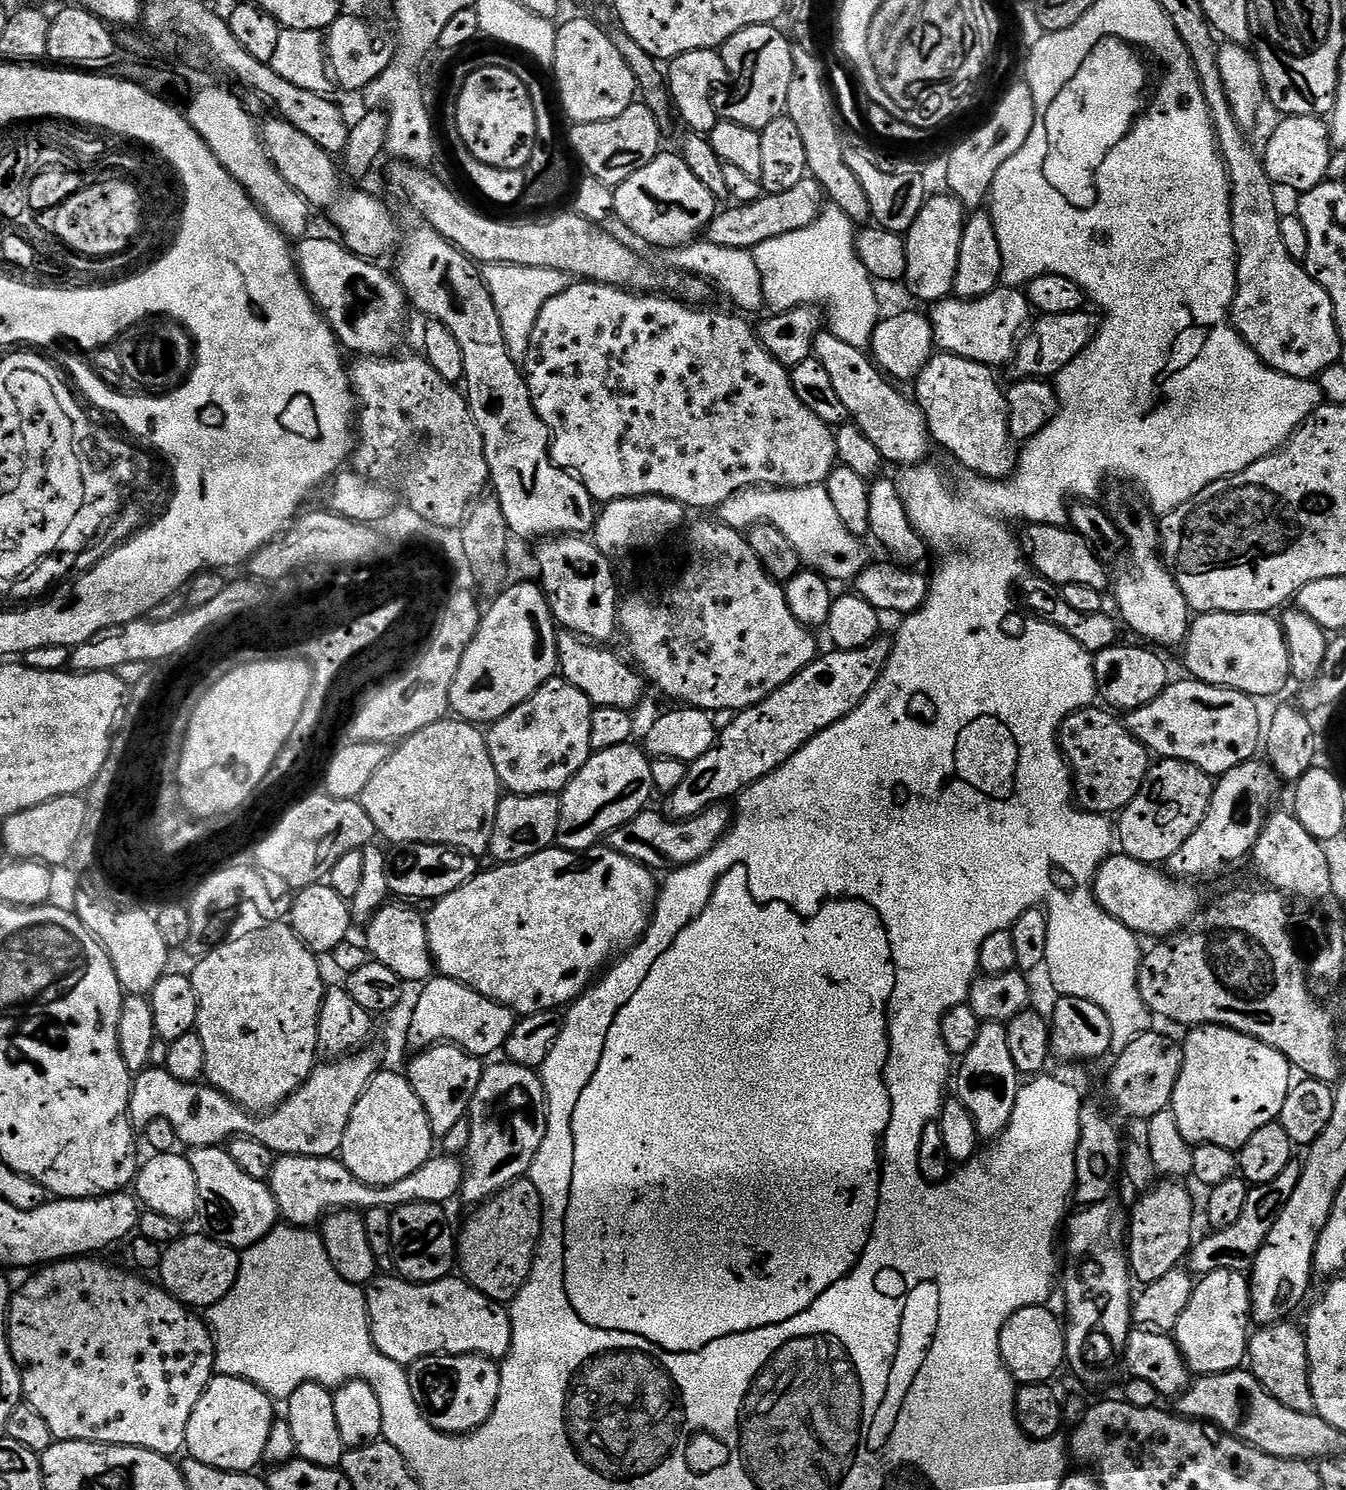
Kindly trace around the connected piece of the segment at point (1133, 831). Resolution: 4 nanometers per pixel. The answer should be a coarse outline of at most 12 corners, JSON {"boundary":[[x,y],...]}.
{"boundary":[[1161,759],[1119,813],[1123,855],[1160,866],[1198,830],[1214,780]]}

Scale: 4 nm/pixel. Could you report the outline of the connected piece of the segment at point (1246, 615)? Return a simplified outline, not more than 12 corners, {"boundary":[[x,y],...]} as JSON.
{"boundary":[[1205,612],[1182,651],[1189,677],[1253,698],[1290,680],[1267,612]]}

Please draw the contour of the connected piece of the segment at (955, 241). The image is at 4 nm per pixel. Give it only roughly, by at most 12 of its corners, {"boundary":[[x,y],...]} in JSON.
{"boundary":[[929,195],[904,236],[903,283],[920,300],[953,295],[966,209]]}

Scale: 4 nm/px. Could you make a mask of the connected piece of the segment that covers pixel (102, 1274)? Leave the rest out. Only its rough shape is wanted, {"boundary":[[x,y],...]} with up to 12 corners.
{"boundary":[[100,1258],[8,1305],[53,1441],[176,1458],[212,1330]]}

